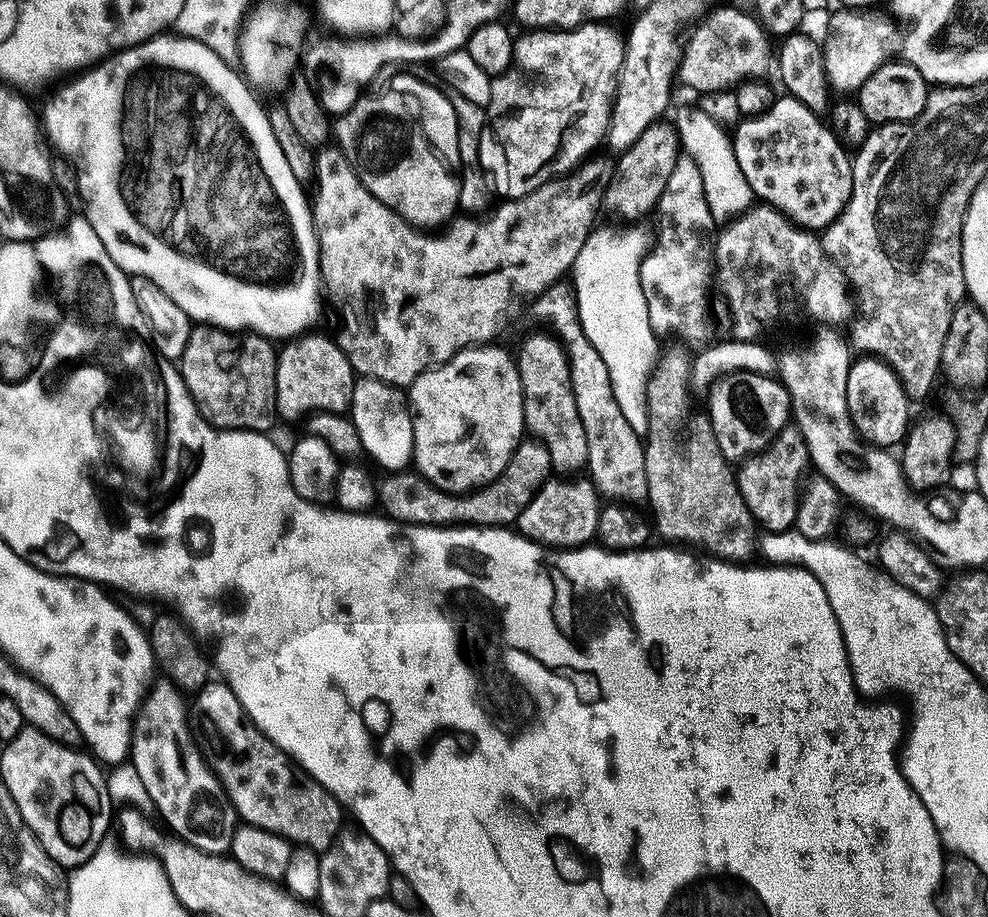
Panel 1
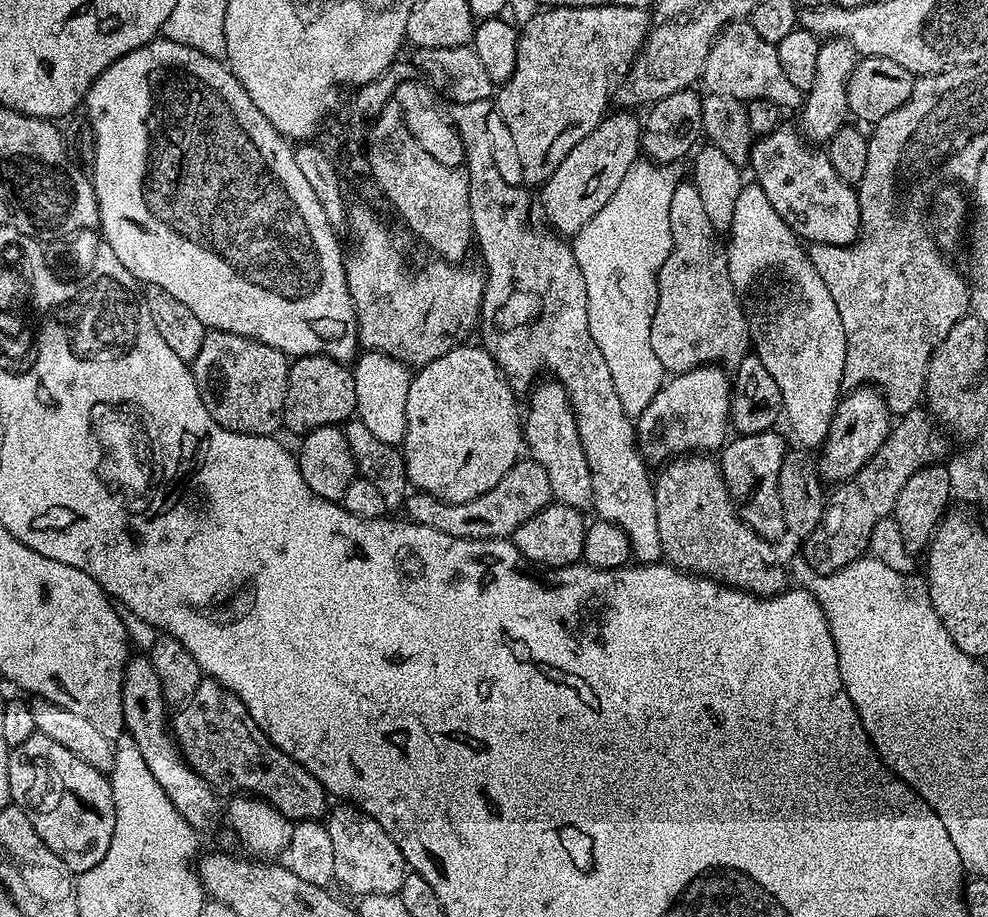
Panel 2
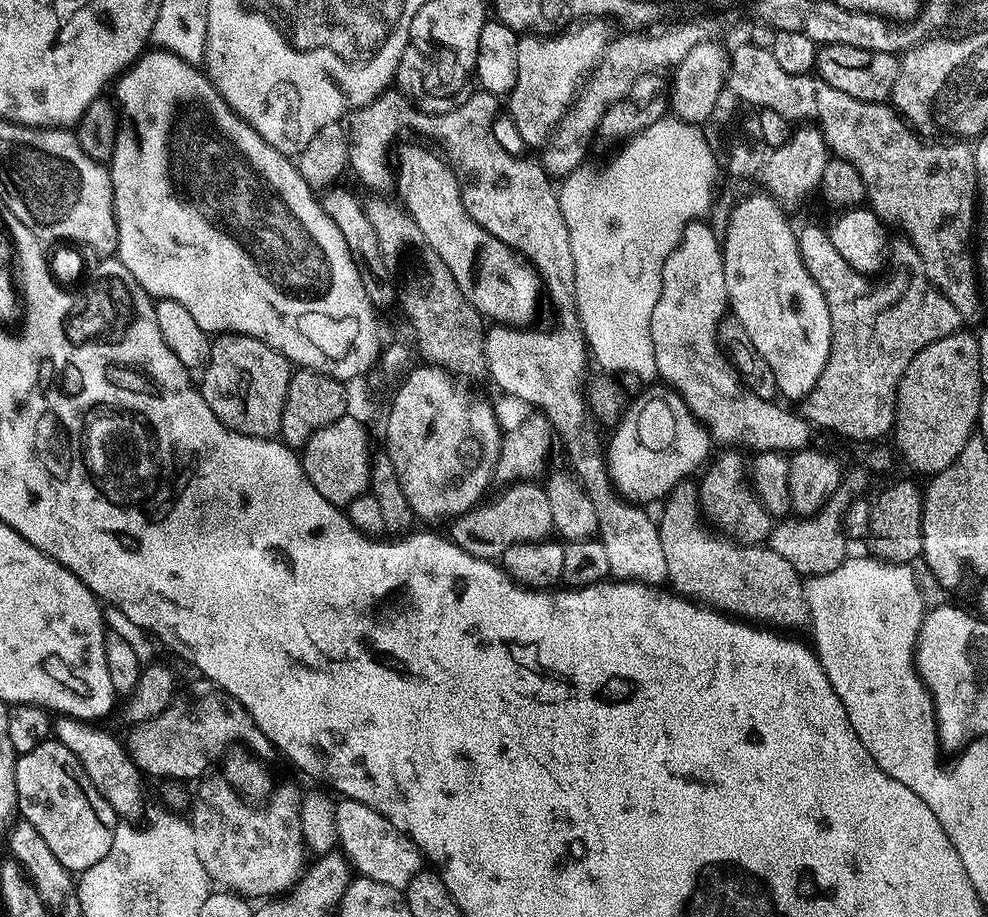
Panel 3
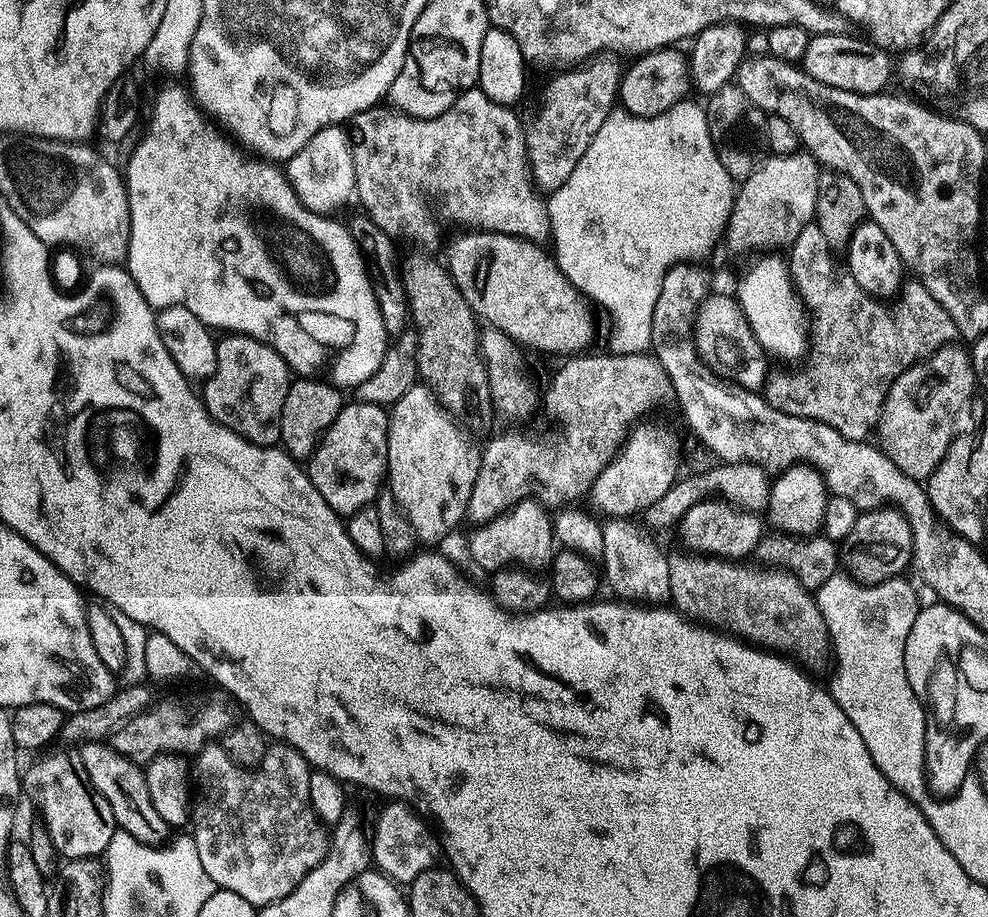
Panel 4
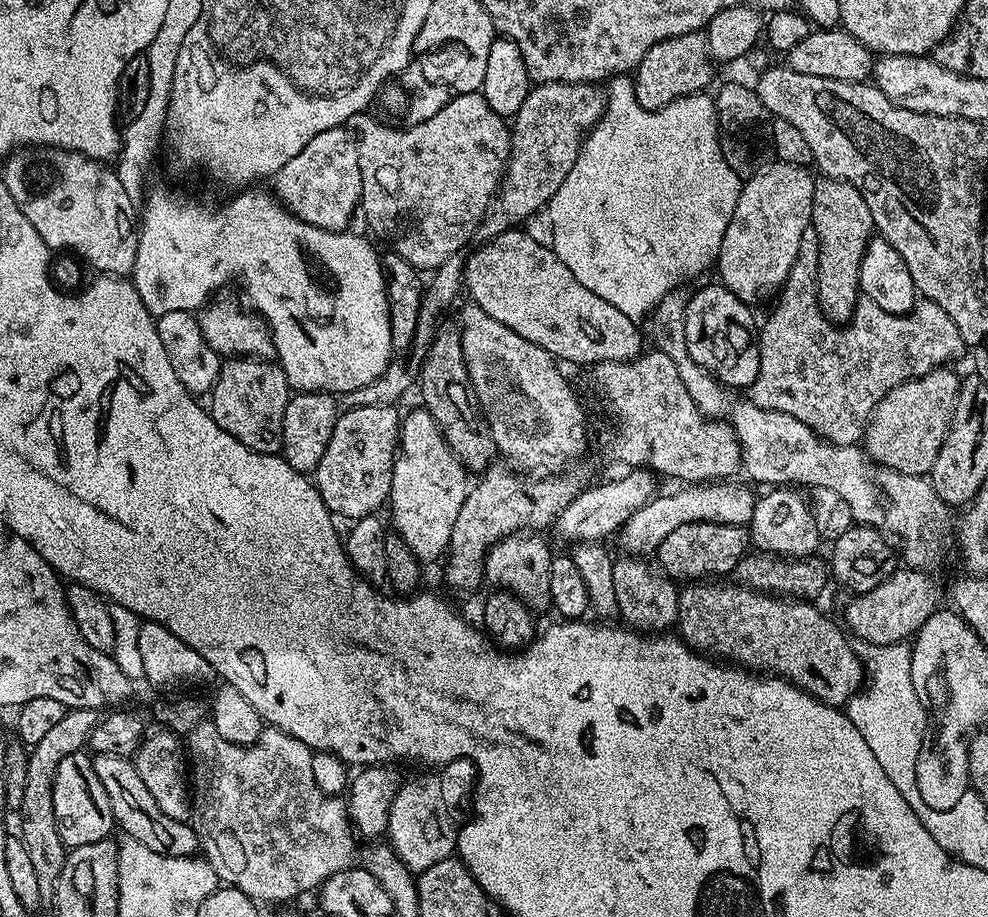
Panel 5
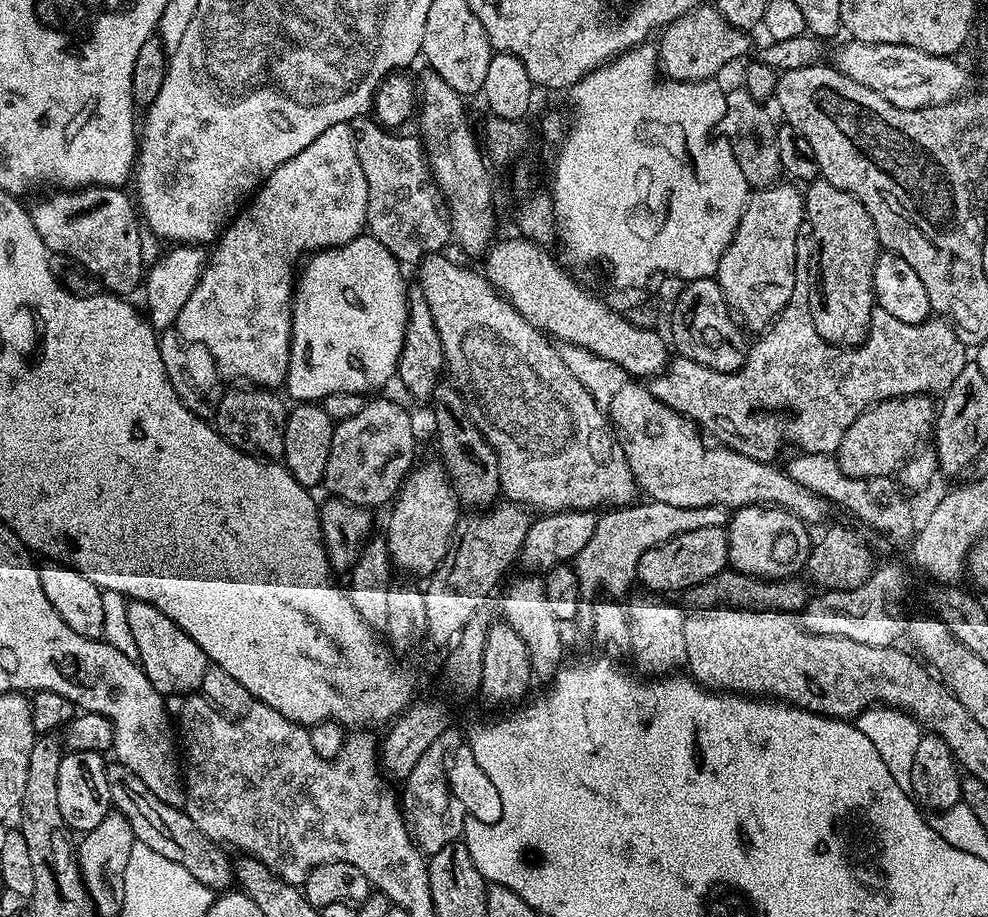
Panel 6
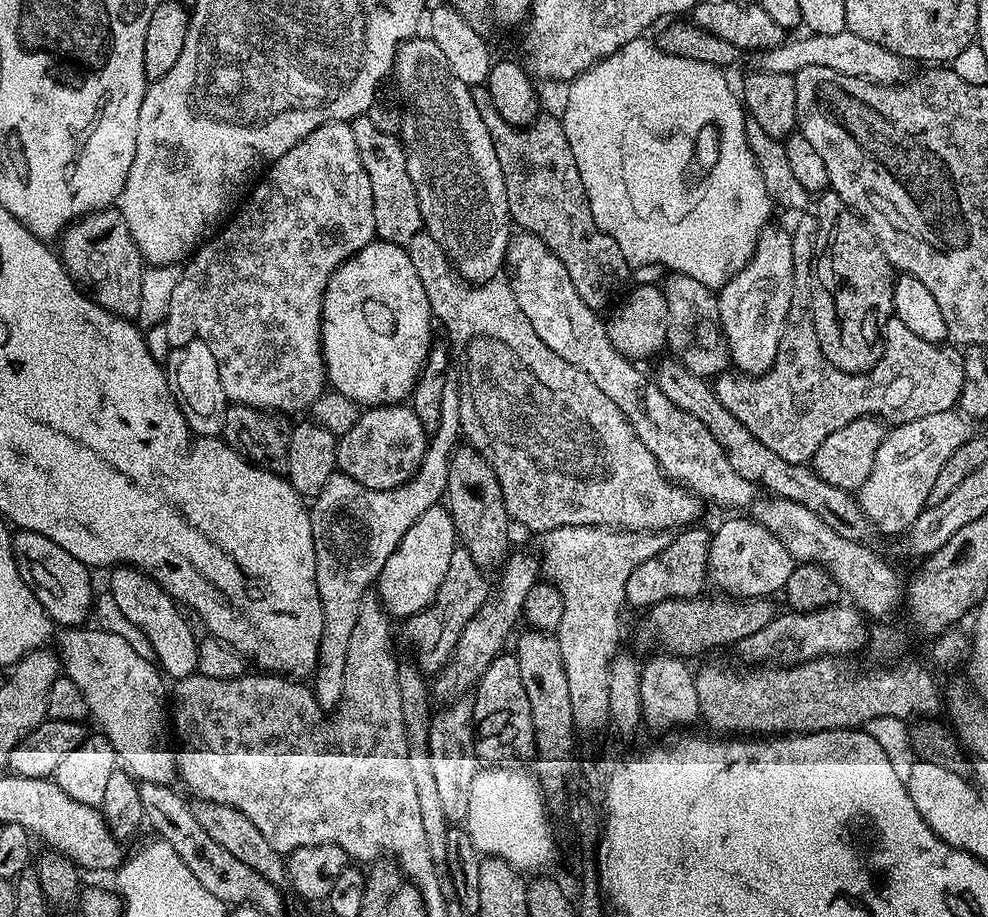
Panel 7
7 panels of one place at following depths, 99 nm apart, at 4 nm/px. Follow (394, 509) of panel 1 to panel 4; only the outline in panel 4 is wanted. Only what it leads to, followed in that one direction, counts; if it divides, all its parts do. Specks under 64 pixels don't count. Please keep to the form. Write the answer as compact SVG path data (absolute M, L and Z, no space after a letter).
M536 498L520 500L495 516L493 520L475 525L471 530L473 532L468 536L468 552L472 555L473 562L480 568L495 570L509 566L527 566L529 569L536 570L541 567L539 564L547 565L554 555L552 516L549 509Z

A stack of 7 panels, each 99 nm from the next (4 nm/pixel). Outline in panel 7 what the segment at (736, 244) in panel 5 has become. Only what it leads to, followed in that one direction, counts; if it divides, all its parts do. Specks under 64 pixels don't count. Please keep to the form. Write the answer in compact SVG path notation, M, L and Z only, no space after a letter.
M769 226L762 230L756 243L756 249L748 264L738 274L734 274L719 289L720 329L724 331L724 340L728 343L728 359L737 373L750 377L763 376L770 370L774 358L778 354L780 339L788 324L788 311L794 294L794 250L792 249L792 233L786 227Z

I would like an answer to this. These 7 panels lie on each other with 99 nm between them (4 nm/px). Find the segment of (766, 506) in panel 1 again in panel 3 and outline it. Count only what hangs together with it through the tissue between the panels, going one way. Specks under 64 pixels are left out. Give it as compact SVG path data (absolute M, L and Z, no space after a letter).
M740 450L720 451L724 452L717 451L711 457L710 463L703 469L704 477L698 480L703 513L723 535L737 544L763 545L771 537L774 518L764 509L755 487L750 483L750 462L748 466L748 460L744 457L747 455Z

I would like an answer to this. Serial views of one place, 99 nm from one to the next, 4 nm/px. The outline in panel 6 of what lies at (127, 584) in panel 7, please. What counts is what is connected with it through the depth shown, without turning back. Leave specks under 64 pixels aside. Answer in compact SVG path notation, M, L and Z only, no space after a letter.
M128 600L123 611L134 638L135 659L144 669L146 678L150 678L150 686L154 686L154 690L158 690L165 698L195 693L202 682L202 674L206 674L210 666L202 646L198 646L198 642L194 642L194 638L190 638L190 634L182 631L173 620L166 618L162 610L146 602Z

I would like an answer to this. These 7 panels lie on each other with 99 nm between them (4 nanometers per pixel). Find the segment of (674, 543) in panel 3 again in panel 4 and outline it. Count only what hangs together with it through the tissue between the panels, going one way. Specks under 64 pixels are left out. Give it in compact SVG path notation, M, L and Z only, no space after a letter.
M693 550L685 551L668 552L670 604L681 616L687 616L693 622L731 634L753 646L763 646L765 649L787 654L801 666L820 664L824 656L826 660L830 652L826 624L816 605L815 595L804 588L796 576L759 562L737 562Z

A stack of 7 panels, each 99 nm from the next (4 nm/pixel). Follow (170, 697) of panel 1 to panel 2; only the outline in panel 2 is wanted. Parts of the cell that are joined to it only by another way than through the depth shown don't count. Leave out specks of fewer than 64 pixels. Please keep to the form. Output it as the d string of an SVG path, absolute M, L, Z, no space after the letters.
M133 655L124 667L122 714L124 715L124 727L131 743L135 744L138 750L142 750L142 758L146 758L146 766L150 766L150 774L154 774L154 778L158 778L158 786L162 786L162 790L166 790L166 798L170 798L170 802L174 802L174 810L178 810L178 814L182 814L182 818L186 818L186 822L190 822L190 826L198 834L204 834L211 828L216 828L222 824L222 800L220 804L219 798L216 797L219 796L217 789L213 788L211 784L207 784L185 762L184 753L181 752L180 745L176 743L172 735L170 709L164 702L164 691L162 690L162 682L158 678L158 670L154 670L151 659L147 655Z

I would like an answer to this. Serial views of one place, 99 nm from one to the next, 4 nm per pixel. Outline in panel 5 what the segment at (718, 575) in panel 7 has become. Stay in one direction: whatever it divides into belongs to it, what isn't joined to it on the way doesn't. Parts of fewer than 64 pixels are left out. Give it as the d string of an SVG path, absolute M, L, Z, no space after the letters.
M776 486L766 491L765 496L761 495L756 501L752 517L746 525L746 531L750 537L750 544L753 549L761 552L771 552L774 556L787 556L789 558L808 558L819 544L822 544L822 537L812 516L812 509L809 501L799 496L799 491L788 486Z

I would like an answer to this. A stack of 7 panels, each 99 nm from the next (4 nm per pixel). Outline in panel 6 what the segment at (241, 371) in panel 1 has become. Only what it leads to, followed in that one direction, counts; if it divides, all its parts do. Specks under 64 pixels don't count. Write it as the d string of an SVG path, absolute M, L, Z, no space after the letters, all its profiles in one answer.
M232 386L221 395L214 413L214 427L228 444L240 452L276 462L284 454L286 407L275 391L255 386Z

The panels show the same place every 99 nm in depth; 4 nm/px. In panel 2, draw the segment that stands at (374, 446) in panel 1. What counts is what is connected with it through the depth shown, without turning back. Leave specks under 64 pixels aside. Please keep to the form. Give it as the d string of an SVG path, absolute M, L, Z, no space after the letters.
M364 350L355 357L352 377L356 395L355 415L379 441L393 446L403 445L406 434L406 398L410 394L413 377L409 365L381 352Z

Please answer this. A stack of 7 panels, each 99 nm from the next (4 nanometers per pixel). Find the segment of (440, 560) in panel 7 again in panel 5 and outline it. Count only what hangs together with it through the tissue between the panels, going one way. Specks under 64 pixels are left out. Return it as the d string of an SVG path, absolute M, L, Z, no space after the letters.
M416 406L409 416L403 417L400 425L400 446L394 462L394 474L392 475L392 489L388 495L390 508L392 504L391 527L410 546L410 550L421 562L436 560L445 555L448 543L454 534L454 522L458 519L458 513L462 511L462 502L465 502L470 487L470 473L458 462L458 458L450 450L445 442L440 427L434 422L434 418L422 406Z

